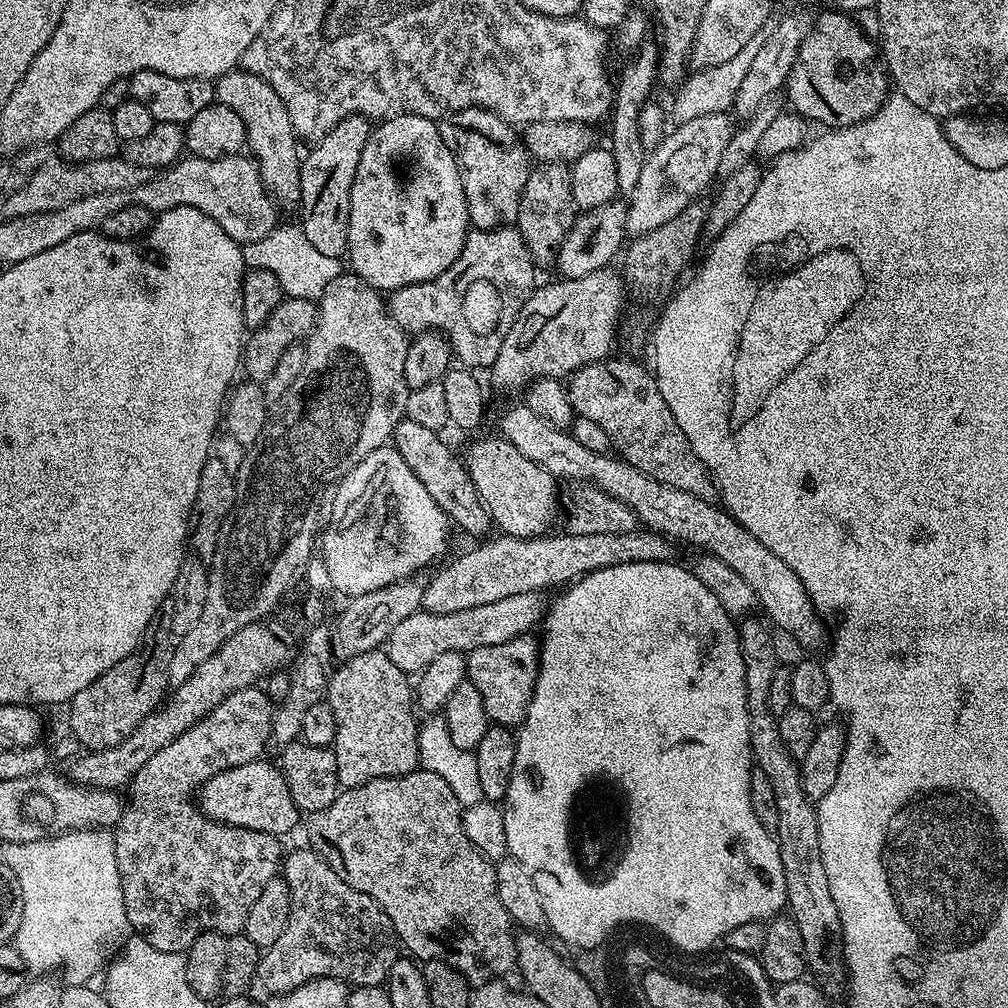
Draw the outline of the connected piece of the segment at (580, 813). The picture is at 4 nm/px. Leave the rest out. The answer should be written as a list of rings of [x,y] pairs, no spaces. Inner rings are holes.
[[[595,775],[586,778],[581,788],[572,792],[570,802],[576,808],[572,818],[574,824],[570,828],[574,842],[566,844],[566,847],[570,848],[570,852],[580,854],[580,858],[572,863],[572,868],[581,872],[586,882],[591,882],[594,886],[609,884],[616,877],[616,872],[620,872],[620,864],[624,864],[624,854],[620,854],[622,846],[626,838],[633,836],[633,808],[630,797],[614,778]]]

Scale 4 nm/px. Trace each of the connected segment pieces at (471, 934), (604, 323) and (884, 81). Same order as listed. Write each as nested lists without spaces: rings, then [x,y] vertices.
[[[417,770],[410,774],[374,778],[336,793],[326,810],[307,817],[307,847],[321,856],[354,890],[374,898],[390,918],[396,939],[408,947],[407,955],[420,962],[441,960],[461,972],[469,985],[479,986],[504,978],[516,967],[514,925],[498,902],[496,865],[487,860],[466,838],[458,798],[438,774]]]
[[[609,266],[594,270],[594,274],[586,274],[582,278],[556,278],[553,284],[541,283],[533,291],[526,306],[522,306],[510,334],[506,334],[506,342],[502,342],[502,350],[498,350],[498,358],[494,358],[490,369],[493,386],[504,392],[519,393],[529,382],[542,376],[568,378],[583,364],[609,359],[613,355],[612,347],[616,340],[618,344],[618,329],[625,311],[624,296],[626,300],[626,285],[621,273],[614,269]]]
[[[829,10],[820,17],[815,17],[811,32],[802,42],[797,52],[796,61],[788,74],[786,93],[794,112],[803,116],[813,124],[824,124],[825,129],[845,128],[854,126],[866,118],[870,118],[884,105],[884,100],[890,94],[890,77],[878,55],[878,48],[870,41],[869,33],[863,32],[851,15],[842,11]]]

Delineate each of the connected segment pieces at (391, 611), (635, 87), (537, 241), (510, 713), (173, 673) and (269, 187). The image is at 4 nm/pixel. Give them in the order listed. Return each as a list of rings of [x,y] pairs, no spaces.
[[[420,578],[400,580],[385,588],[367,592],[361,596],[353,596],[340,612],[336,625],[331,625],[332,655],[337,661],[343,662],[358,654],[377,651],[387,641],[388,636],[410,614],[421,611],[420,603],[424,593],[425,581]]]
[[[645,42],[635,49],[631,57],[632,64],[628,64],[620,72],[620,81],[617,79],[614,84],[614,95],[612,97],[612,110],[610,113],[610,125],[612,124],[612,141],[610,147],[614,154],[614,167],[618,170],[618,186],[620,192],[631,194],[634,186],[638,186],[638,178],[642,174],[646,149],[642,146],[642,134],[640,133],[640,115],[642,106],[653,99],[652,87],[657,87],[660,74],[660,50],[655,43]]]
[[[537,163],[529,171],[526,186],[522,186],[522,198],[515,222],[515,227],[519,228],[537,265],[551,265],[555,261],[556,251],[566,238],[570,226],[576,221],[577,215],[571,167],[567,163]]]
[[[525,634],[518,638],[510,638],[510,642],[502,642],[498,646],[482,646],[478,650],[467,653],[467,683],[482,694],[482,706],[486,706],[486,714],[493,725],[515,729],[524,723],[528,707],[534,694],[536,675],[540,669],[540,640],[532,634]]]
[[[351,270],[341,271],[340,276],[334,278],[334,282],[330,282],[330,286],[326,286],[326,290],[322,290],[316,305],[316,326],[312,329],[312,335],[307,337],[306,347],[304,348],[306,362],[302,362],[302,374],[298,374],[298,378],[294,378],[294,386],[290,386],[288,393],[275,405],[274,411],[268,417],[268,425],[264,427],[263,434],[255,444],[245,451],[241,468],[235,474],[236,501],[230,510],[230,514],[220,526],[218,546],[207,565],[206,607],[202,610],[202,618],[198,618],[198,622],[194,626],[190,626],[190,630],[186,630],[186,634],[179,637],[178,643],[175,645],[170,658],[169,685],[175,686],[186,682],[186,678],[190,678],[190,674],[194,674],[194,670],[198,670],[198,666],[202,662],[206,662],[206,658],[214,655],[222,646],[222,642],[226,642],[234,634],[238,634],[238,630],[271,617],[275,613],[272,611],[279,606],[280,599],[307,574],[308,563],[312,560],[312,552],[314,556],[314,549],[318,544],[318,529],[322,524],[320,507],[323,504],[325,507],[326,504],[325,497],[324,500],[320,497],[324,488],[329,487],[328,489],[331,489],[339,484],[351,468],[358,466],[358,462],[362,462],[362,458],[366,458],[366,454],[385,447],[391,441],[396,427],[406,419],[404,411],[406,410],[406,398],[410,391],[406,386],[406,350],[409,343],[409,337],[396,325],[394,318],[389,314],[385,297],[365,280],[360,279],[355,272]]]
[[[243,70],[227,72],[215,81],[215,85],[215,103],[230,106],[230,110],[242,118],[242,126],[248,135],[247,151],[260,165],[260,177],[269,196],[281,209],[295,209],[300,202],[302,152],[296,149],[298,137],[290,122],[290,114],[286,114],[286,106],[282,106],[282,98],[274,94],[274,86],[270,86],[270,82]]]

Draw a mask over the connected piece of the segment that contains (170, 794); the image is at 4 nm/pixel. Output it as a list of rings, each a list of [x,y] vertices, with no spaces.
[[[253,686],[238,690],[226,697],[222,702],[218,702],[218,706],[214,706],[198,723],[190,726],[190,730],[186,730],[174,742],[170,742],[170,746],[162,746],[162,750],[158,750],[158,754],[154,754],[154,758],[150,758],[150,762],[146,762],[146,766],[142,766],[142,770],[138,770],[138,774],[134,774],[130,785],[132,805],[129,808],[127,805],[121,811],[120,821],[114,825],[114,831],[111,835],[113,838],[114,857],[116,857],[118,862],[118,878],[122,882],[122,898],[126,902],[126,918],[130,918],[130,926],[133,933],[139,939],[150,942],[150,946],[154,946],[154,950],[185,953],[188,951],[188,947],[194,942],[194,938],[198,938],[198,934],[202,934],[203,932],[243,933],[244,923],[250,914],[250,906],[254,906],[254,902],[262,894],[266,882],[270,882],[270,878],[274,878],[281,871],[281,837],[271,836],[265,832],[246,830],[245,828],[235,828],[229,824],[220,824],[217,820],[211,820],[208,816],[204,815],[199,807],[193,803],[194,797],[200,791],[200,787],[214,774],[218,774],[222,770],[230,770],[234,766],[242,766],[251,760],[261,759],[265,755],[264,747],[269,747],[272,739],[273,707],[273,701],[263,687]]]

